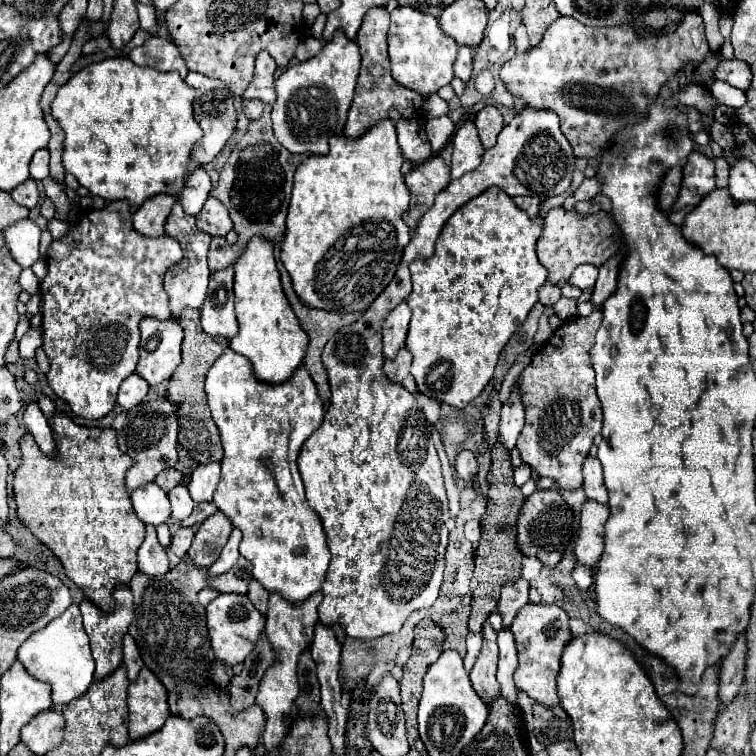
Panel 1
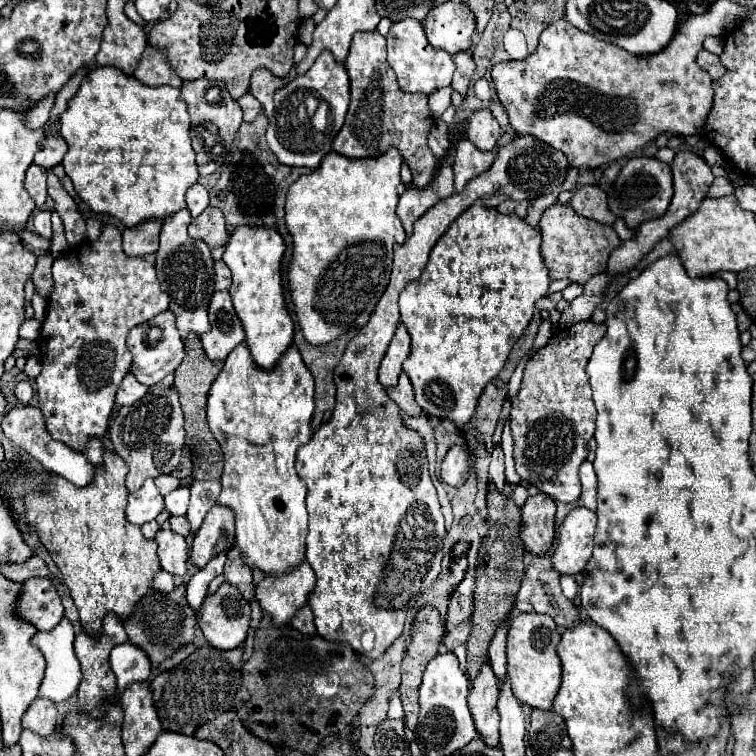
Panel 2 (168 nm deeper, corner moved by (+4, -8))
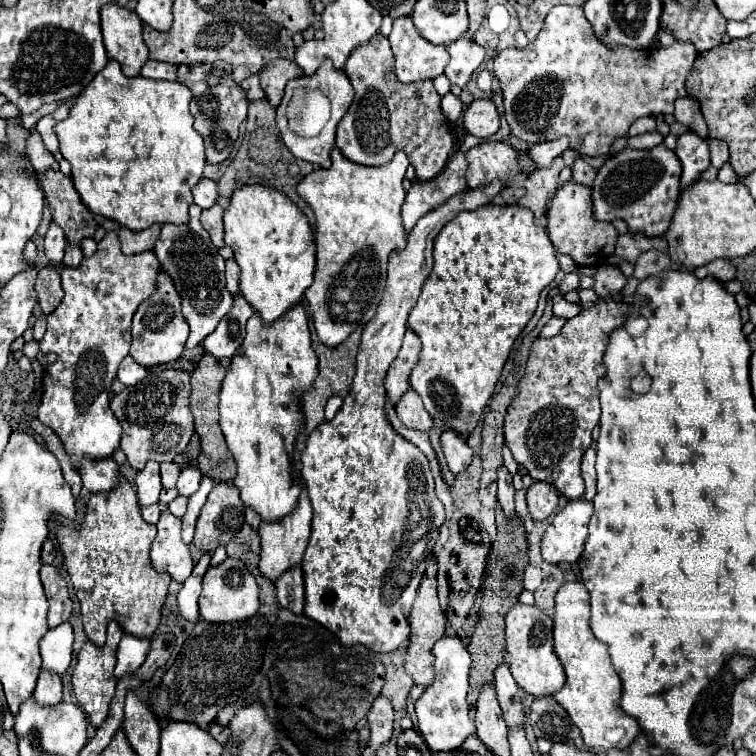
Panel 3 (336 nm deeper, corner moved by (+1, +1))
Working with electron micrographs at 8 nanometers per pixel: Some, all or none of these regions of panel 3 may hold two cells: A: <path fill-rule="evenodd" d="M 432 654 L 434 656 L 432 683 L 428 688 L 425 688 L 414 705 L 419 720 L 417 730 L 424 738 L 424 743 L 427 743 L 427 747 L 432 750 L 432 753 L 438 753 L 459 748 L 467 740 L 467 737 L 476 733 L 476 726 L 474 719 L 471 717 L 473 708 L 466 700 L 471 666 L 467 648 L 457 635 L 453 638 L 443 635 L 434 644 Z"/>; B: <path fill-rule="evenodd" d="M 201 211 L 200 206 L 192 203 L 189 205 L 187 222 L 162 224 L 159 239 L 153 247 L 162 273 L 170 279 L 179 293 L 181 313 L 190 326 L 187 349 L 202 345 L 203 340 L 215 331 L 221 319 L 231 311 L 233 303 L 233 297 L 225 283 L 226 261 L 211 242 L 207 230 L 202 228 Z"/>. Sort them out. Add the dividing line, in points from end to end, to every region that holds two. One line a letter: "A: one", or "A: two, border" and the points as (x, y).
A: one
B: one

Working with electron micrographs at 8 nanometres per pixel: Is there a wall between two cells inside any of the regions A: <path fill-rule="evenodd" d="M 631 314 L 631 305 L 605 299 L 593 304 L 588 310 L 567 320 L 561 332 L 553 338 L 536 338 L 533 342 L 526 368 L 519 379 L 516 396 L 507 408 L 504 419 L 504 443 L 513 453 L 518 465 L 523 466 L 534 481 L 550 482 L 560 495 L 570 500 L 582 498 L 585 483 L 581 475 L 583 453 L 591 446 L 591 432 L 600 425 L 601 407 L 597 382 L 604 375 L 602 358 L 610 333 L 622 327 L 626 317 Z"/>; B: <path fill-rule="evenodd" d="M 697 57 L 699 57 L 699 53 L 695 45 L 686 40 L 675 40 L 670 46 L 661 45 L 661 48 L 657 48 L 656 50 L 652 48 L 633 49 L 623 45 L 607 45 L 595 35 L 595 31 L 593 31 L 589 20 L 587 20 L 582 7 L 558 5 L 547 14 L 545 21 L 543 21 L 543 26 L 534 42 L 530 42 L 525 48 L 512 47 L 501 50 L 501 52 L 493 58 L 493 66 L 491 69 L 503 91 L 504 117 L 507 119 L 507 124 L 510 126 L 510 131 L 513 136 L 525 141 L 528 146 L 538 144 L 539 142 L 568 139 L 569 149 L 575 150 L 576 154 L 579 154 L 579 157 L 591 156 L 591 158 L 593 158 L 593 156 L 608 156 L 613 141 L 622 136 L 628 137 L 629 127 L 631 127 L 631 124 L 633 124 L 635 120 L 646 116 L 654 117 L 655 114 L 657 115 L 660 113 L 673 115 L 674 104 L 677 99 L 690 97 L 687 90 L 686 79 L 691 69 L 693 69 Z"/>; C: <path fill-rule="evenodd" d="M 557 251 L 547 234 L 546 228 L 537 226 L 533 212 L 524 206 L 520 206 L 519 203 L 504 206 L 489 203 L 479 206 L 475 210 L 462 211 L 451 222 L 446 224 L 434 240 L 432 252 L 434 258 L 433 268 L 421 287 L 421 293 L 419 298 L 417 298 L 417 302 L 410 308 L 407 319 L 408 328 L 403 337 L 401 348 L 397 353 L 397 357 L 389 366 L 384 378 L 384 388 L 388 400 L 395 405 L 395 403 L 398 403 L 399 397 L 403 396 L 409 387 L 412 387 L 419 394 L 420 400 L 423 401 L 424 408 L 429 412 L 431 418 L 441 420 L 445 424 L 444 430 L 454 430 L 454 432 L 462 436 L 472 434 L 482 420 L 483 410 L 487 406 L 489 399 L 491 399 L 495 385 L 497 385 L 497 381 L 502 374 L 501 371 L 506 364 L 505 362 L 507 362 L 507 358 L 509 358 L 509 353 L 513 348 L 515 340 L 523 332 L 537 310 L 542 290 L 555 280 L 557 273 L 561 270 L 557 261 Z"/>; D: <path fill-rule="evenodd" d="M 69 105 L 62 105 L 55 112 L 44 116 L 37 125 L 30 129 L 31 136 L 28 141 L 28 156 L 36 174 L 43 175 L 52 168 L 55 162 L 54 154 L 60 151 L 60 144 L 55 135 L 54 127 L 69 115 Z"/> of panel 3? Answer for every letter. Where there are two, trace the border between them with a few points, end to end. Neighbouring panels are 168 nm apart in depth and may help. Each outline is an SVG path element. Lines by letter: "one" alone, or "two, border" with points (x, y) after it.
A: one
B: one
C: two, border (408, 326), (420, 339), (421, 344), (418, 359), (410, 369), (410, 386)
D: two, border (34, 127), (44, 145), (52, 153)

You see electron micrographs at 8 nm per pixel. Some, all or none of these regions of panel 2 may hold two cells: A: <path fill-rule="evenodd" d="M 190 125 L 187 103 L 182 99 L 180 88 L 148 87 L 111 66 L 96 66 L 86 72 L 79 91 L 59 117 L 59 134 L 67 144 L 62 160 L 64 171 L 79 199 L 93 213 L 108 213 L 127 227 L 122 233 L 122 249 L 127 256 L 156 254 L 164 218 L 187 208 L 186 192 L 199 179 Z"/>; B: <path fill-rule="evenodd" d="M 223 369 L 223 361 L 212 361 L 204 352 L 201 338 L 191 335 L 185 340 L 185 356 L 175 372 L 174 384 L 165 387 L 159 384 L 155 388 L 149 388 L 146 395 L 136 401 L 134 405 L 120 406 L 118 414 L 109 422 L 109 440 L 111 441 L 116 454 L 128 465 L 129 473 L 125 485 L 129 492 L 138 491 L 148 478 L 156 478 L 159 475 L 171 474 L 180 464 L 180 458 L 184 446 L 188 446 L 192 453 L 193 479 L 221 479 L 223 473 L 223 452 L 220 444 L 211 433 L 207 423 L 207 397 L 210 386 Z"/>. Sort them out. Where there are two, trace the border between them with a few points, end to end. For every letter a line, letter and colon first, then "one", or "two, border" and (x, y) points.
A: two, border (162, 220), (158, 218), (144, 220), (127, 229)
B: two, border (174, 384), (181, 411), (184, 415), (185, 445)

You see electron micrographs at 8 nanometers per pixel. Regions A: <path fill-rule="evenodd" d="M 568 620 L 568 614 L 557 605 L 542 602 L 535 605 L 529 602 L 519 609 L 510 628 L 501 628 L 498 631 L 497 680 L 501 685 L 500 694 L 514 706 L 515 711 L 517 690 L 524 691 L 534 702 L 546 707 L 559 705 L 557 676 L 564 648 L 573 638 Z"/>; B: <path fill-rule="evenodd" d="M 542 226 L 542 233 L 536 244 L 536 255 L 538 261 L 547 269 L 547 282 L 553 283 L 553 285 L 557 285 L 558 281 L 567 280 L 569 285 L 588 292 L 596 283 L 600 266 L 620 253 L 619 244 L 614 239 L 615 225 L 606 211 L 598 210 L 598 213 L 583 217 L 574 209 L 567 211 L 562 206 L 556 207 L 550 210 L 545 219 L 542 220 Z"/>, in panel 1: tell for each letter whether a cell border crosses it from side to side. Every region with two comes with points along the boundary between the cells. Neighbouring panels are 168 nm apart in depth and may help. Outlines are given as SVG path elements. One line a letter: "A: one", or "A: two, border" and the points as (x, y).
A: two, border (510, 628), (515, 639), (517, 651), (518, 663), (512, 675), (512, 680), (517, 689)
B: two, border (598, 268), (591, 263), (580, 264), (567, 279)

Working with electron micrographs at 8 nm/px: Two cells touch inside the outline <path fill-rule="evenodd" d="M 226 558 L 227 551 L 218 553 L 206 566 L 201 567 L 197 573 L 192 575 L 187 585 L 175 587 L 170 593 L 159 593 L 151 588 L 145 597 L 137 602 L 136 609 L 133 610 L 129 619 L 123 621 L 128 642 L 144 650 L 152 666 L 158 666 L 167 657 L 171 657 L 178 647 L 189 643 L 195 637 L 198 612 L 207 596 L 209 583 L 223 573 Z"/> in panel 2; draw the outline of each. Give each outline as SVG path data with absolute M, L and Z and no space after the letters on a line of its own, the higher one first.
M227 551L218 553L216 557L201 567L197 573L192 575L190 581L186 586L186 602L191 609L199 612L201 605L207 596L209 583L213 581L216 576L220 576L223 573L225 562L227 558Z
M180 585L170 593L159 593L151 590L137 602L133 614L123 621L124 629L128 635L128 642L136 648L144 650L152 664L158 666L167 657L171 657L176 649L184 643L189 643L195 637L198 612L191 609L186 602L186 586Z

